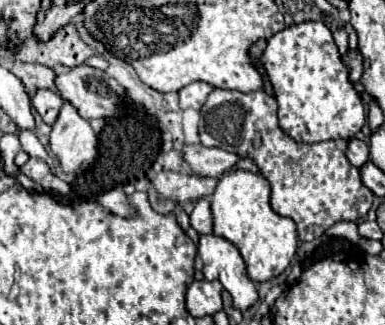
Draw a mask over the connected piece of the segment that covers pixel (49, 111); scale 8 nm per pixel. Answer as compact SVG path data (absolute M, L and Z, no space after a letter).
M43 88L43 90L37 90L37 94L33 96L31 104L33 104L35 112L41 116L41 120L51 126L59 116L63 100L61 100L61 96L57 92Z

